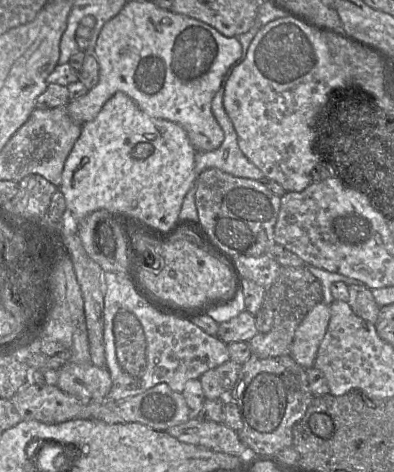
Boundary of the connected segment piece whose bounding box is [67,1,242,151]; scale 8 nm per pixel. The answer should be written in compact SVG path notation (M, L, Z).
M127 1L122 10L103 25L94 55L99 64L98 83L87 94L71 99L67 104L68 114L76 123L83 125L94 120L116 92L123 92L149 116L183 127L195 151L213 151L222 145L224 131L212 112L212 99L230 66L242 55L242 46L237 37L225 37L214 27L162 9L154 1Z

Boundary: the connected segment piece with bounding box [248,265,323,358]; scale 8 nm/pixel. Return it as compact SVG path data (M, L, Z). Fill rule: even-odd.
M306 265L303 267L281 267L277 279L266 289L272 305L273 326L269 332L258 332L248 341L251 353L259 358L290 355L297 327L314 306L323 302L322 284Z

